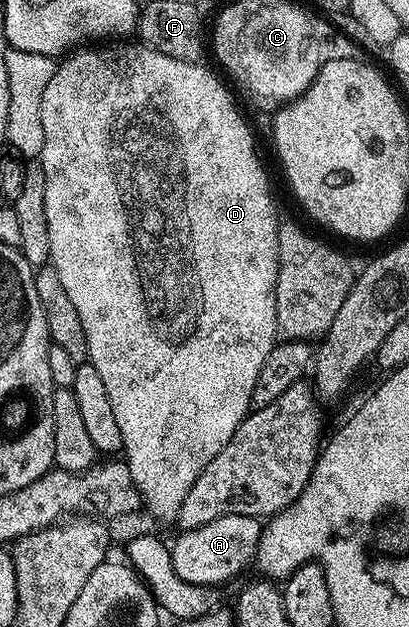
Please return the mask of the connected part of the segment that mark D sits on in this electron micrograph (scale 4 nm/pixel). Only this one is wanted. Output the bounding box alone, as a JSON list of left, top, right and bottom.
[41,42,281,521]

